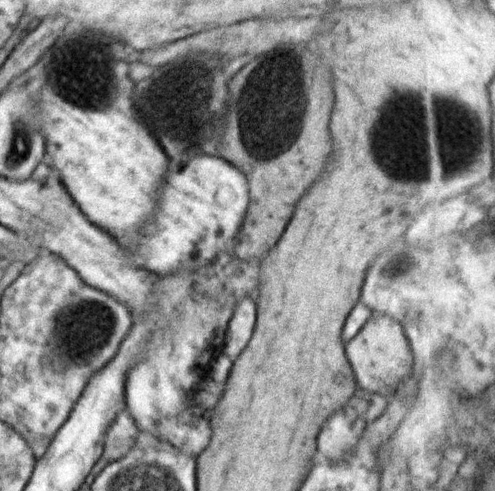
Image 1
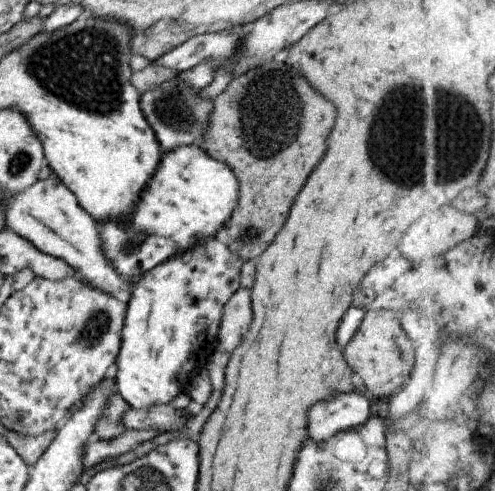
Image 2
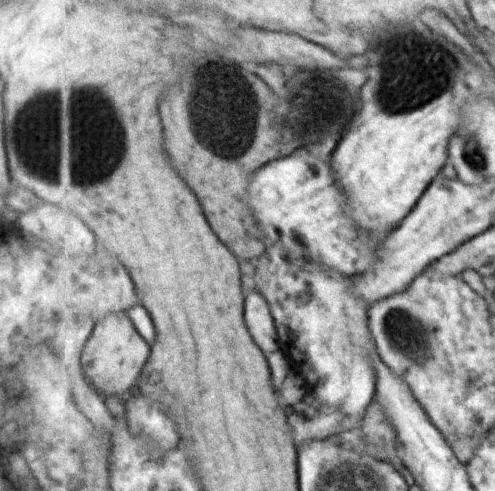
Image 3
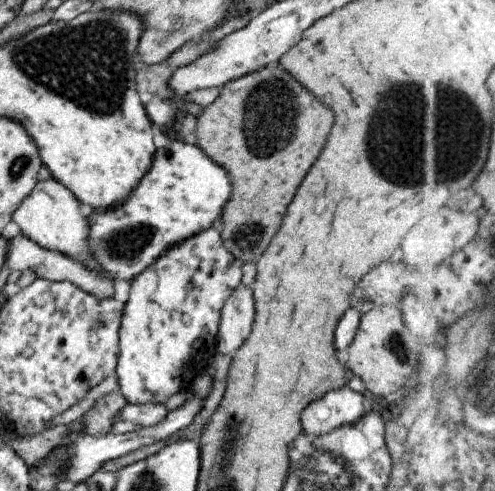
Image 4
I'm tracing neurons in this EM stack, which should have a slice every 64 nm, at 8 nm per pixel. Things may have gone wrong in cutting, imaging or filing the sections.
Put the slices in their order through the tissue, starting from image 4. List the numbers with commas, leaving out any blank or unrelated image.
4, 2, 3, 1

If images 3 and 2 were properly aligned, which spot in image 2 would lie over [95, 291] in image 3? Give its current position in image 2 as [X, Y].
[399, 291]

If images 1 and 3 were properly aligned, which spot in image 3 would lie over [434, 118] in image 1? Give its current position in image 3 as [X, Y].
[60, 118]

